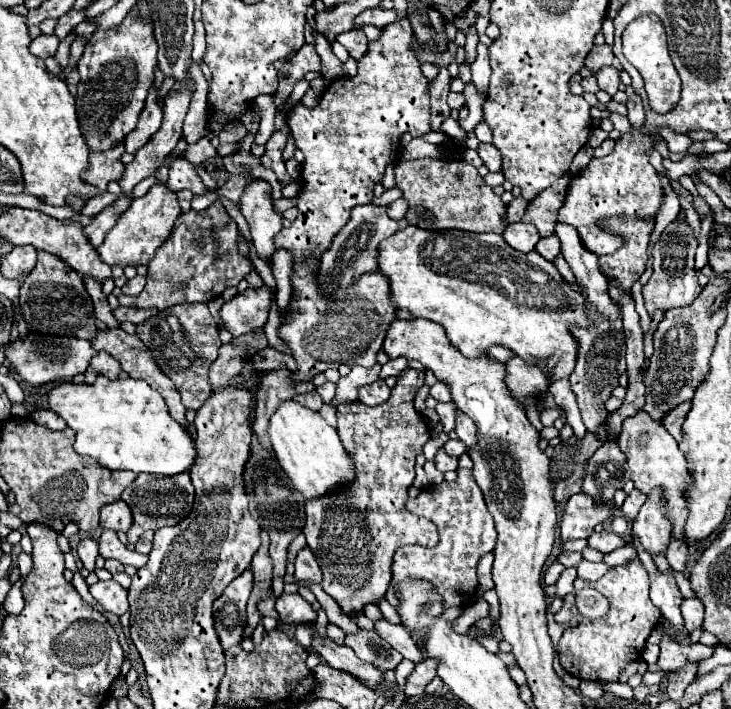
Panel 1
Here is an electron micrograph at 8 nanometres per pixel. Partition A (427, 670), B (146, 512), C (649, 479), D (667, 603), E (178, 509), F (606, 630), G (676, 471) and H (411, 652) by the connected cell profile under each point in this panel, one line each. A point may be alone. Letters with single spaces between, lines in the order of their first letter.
A
B E
C G
D
F
H

